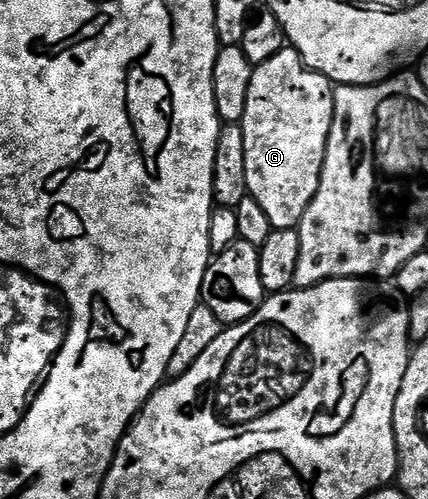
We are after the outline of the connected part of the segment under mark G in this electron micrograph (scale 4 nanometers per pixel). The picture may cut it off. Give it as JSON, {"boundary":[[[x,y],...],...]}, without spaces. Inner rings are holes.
{"boundary":[[[285,46],[274,58],[255,65],[242,121],[246,138],[248,194],[266,210],[273,229],[296,228],[320,185],[324,155],[334,118],[334,85],[307,68],[299,52]]]}

